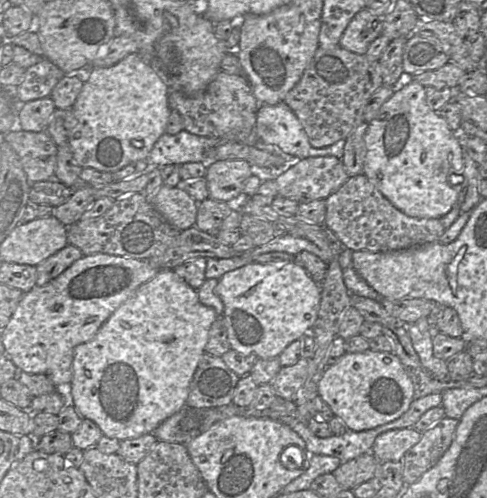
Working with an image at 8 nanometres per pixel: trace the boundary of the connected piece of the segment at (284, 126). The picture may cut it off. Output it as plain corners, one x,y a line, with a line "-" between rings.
285,102
259,107
256,141
276,147
291,160
324,156
342,160
345,146
345,140
339,140
325,148
312,147
300,121

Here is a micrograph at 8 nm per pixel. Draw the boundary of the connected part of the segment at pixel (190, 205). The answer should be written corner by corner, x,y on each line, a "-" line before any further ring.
162,185
151,203
169,224
180,231
195,226
198,203
181,186

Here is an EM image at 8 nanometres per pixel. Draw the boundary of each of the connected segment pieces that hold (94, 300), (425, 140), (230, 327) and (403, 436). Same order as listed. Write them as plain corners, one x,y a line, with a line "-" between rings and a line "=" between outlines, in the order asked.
108,253
83,255
56,278
23,294
4,329
4,354
22,372
45,374
55,385
70,383
74,348
90,341
107,319
160,269
141,259
=
412,80
407,84
397,84
394,87
394,94
381,106
376,117
369,122
365,134
366,155
364,160
363,175
365,175
371,183
381,192
381,194
398,210
410,217
416,218
439,218
445,216
457,203
460,192
463,189
464,181
464,159
462,139
458,132
452,131
447,122
433,111
428,105
425,94
425,87
418,82
=
297,261
275,262
275,263
255,263
251,262
240,268
226,272
219,280
216,293
224,304
223,318
227,328
227,336
231,348
242,355
254,355
258,359
269,359
278,357
282,351
293,341
302,338
313,327
320,309
321,285
314,281
307,270
=
413,427
393,429
376,437
371,453
379,462
402,461
405,454
422,438

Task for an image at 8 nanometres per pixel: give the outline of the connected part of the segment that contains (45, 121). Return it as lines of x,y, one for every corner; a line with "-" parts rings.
50,96
21,104
18,113
21,130
40,132
46,130
56,106

